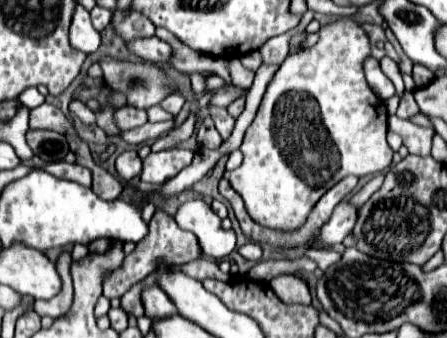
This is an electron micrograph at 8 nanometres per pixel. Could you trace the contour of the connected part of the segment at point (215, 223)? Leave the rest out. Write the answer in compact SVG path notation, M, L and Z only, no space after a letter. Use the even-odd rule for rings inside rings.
M201 198L185 202L177 208L175 220L183 230L197 236L201 252L211 258L225 258L235 248L235 232L221 228L221 218Z

